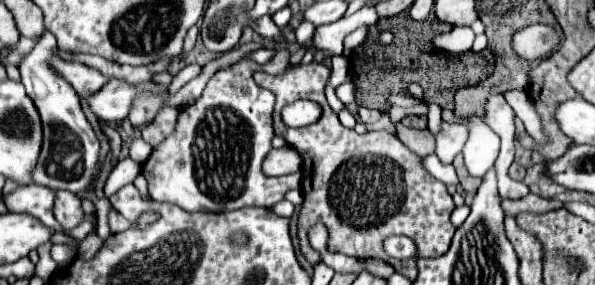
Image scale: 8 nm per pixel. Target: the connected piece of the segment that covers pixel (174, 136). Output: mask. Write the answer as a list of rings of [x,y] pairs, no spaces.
[[[283,45],[277,51],[277,55],[265,65],[259,65],[253,59],[241,59],[239,63],[227,69],[219,69],[209,79],[203,95],[193,105],[181,109],[175,131],[167,135],[167,139],[161,141],[157,147],[153,147],[149,159],[141,165],[141,173],[149,183],[149,195],[153,199],[175,203],[185,211],[231,211],[249,205],[271,207],[277,201],[281,201],[289,189],[301,187],[301,175],[267,177],[261,171],[261,163],[265,155],[271,151],[271,139],[275,137],[271,125],[275,97],[271,91],[257,87],[257,83],[253,81],[253,73],[255,71],[283,73],[285,67],[289,65],[289,57],[291,49]]]

